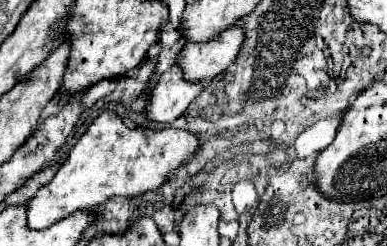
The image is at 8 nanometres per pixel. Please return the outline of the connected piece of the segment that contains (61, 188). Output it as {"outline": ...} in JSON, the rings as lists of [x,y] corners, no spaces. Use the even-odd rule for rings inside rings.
{"outline":[[[105,110],[89,124],[87,132],[71,148],[55,178],[29,200],[29,226],[43,230],[75,210],[95,208],[113,196],[139,196],[143,192],[157,190],[165,184],[171,172],[175,172],[175,168],[185,166],[199,150],[201,142],[191,132],[177,128],[129,128],[117,112]]]}

